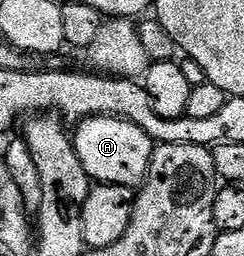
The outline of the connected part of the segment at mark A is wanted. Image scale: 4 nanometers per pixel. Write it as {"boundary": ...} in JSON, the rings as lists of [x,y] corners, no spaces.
{"boundary":[[[87,118],[77,123],[72,141],[84,164],[84,172],[95,183],[116,184],[131,188],[141,187],[150,173],[150,161],[154,155],[156,143],[136,124],[123,118]]]}

